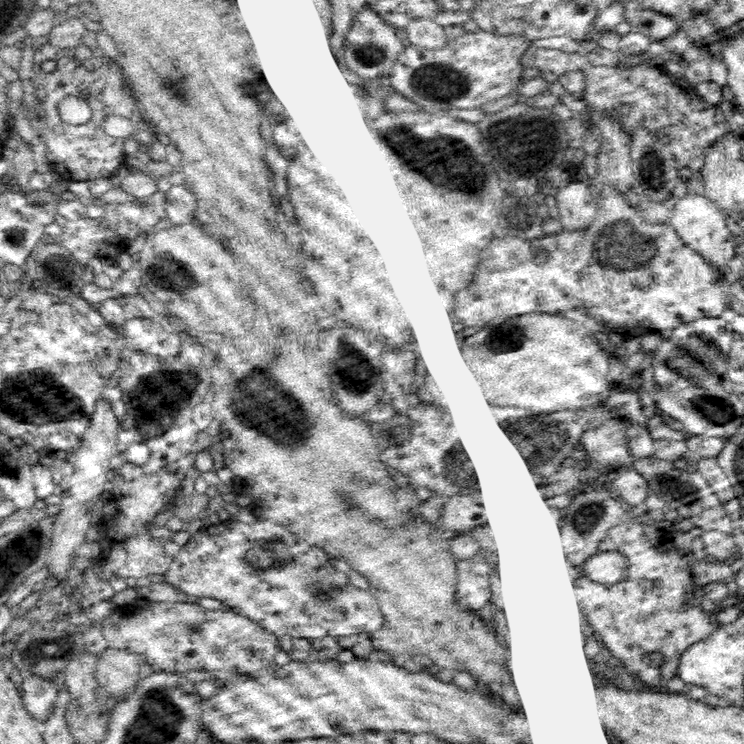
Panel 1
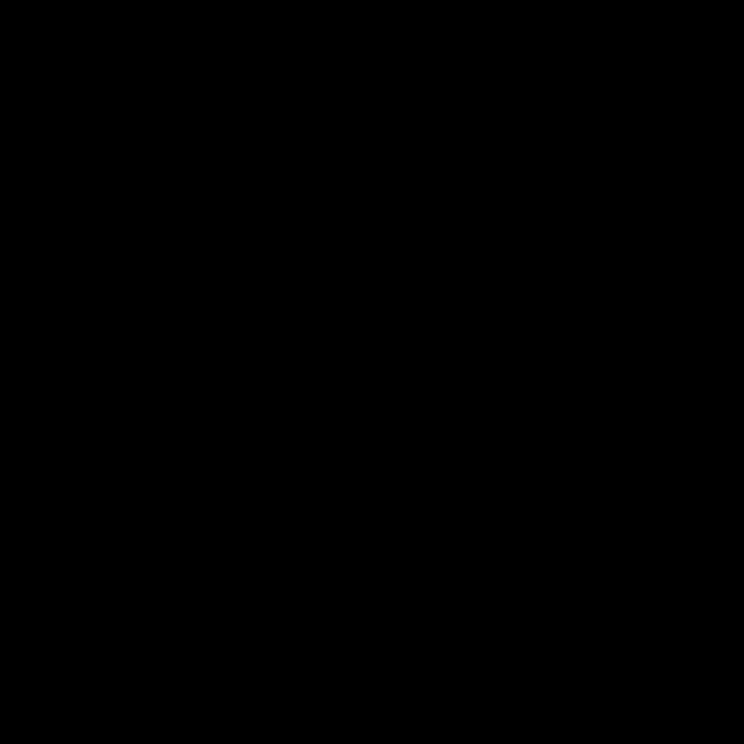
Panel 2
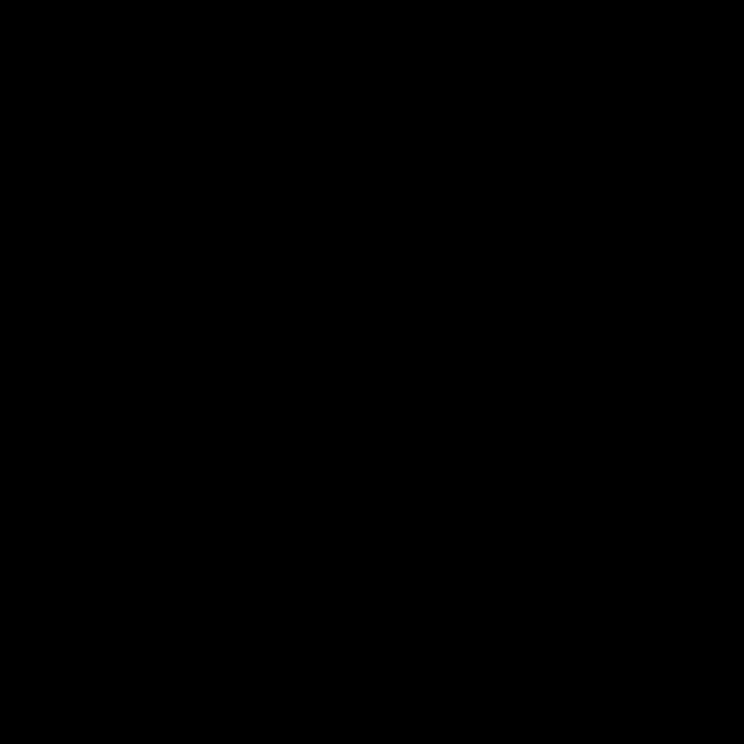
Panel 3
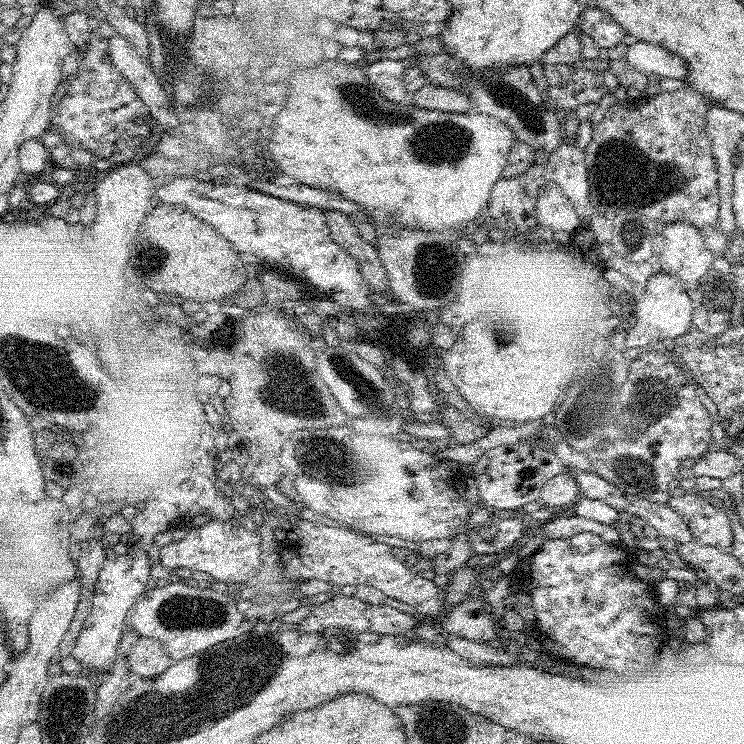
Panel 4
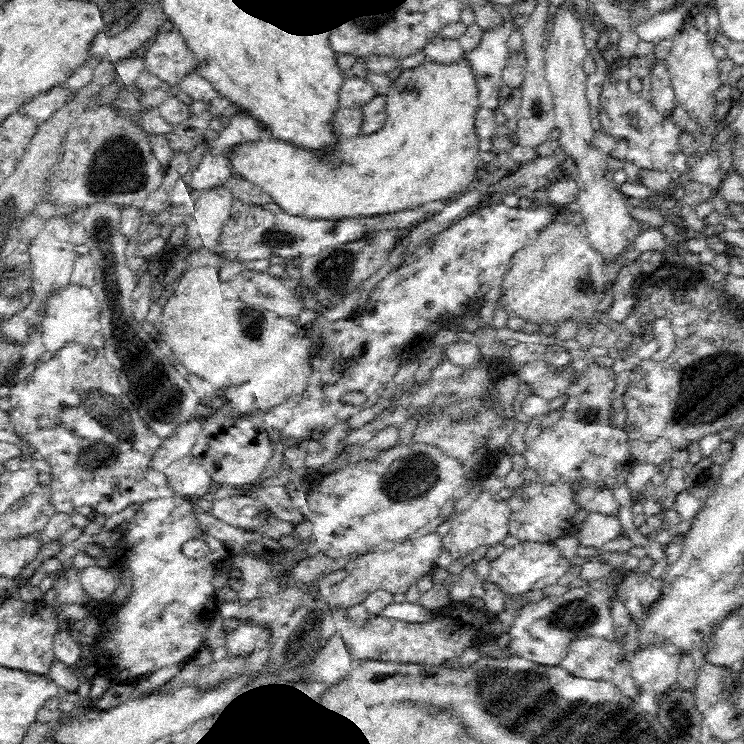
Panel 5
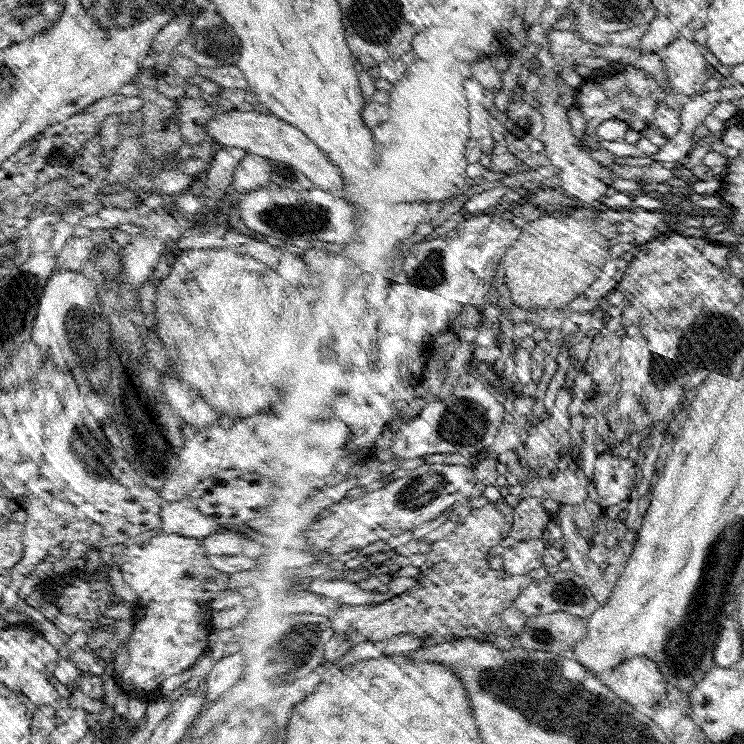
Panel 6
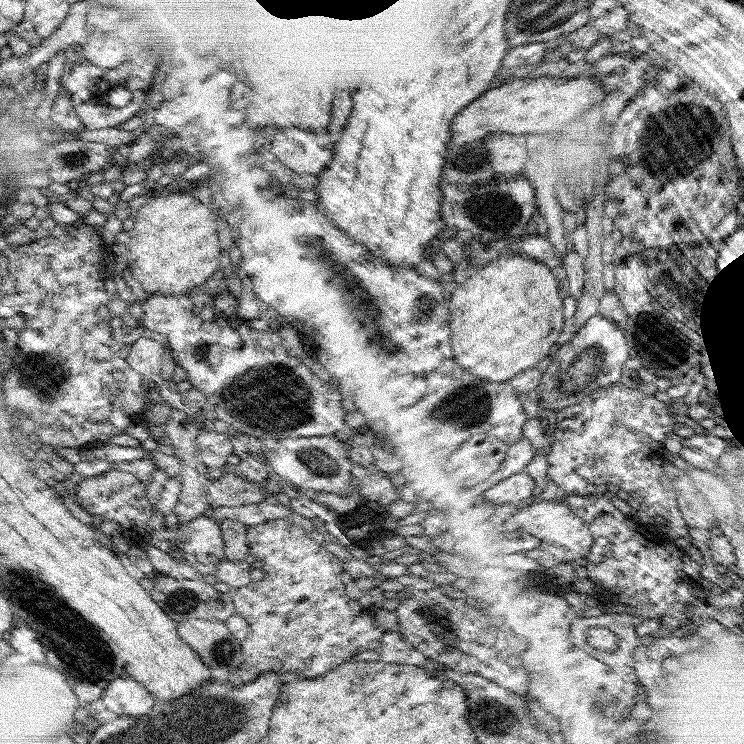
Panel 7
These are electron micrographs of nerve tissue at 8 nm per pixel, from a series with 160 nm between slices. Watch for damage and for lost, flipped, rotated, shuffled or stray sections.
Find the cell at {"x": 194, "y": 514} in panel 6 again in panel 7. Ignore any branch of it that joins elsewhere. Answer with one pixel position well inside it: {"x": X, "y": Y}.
{"x": 519, "y": 488}

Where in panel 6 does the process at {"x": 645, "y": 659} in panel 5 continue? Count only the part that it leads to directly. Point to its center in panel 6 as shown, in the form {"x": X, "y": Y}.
{"x": 640, "y": 681}

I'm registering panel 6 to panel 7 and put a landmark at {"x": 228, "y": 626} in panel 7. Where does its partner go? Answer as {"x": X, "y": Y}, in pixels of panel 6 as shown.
{"x": 528, "y": 607}

